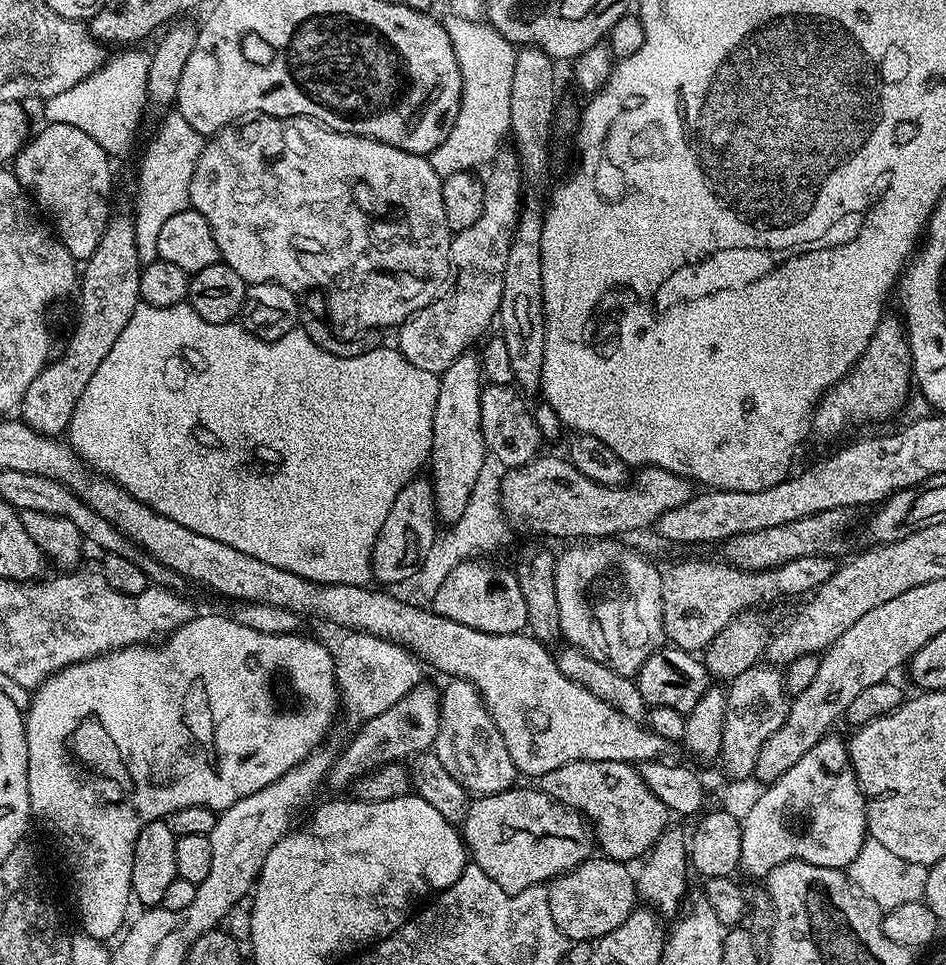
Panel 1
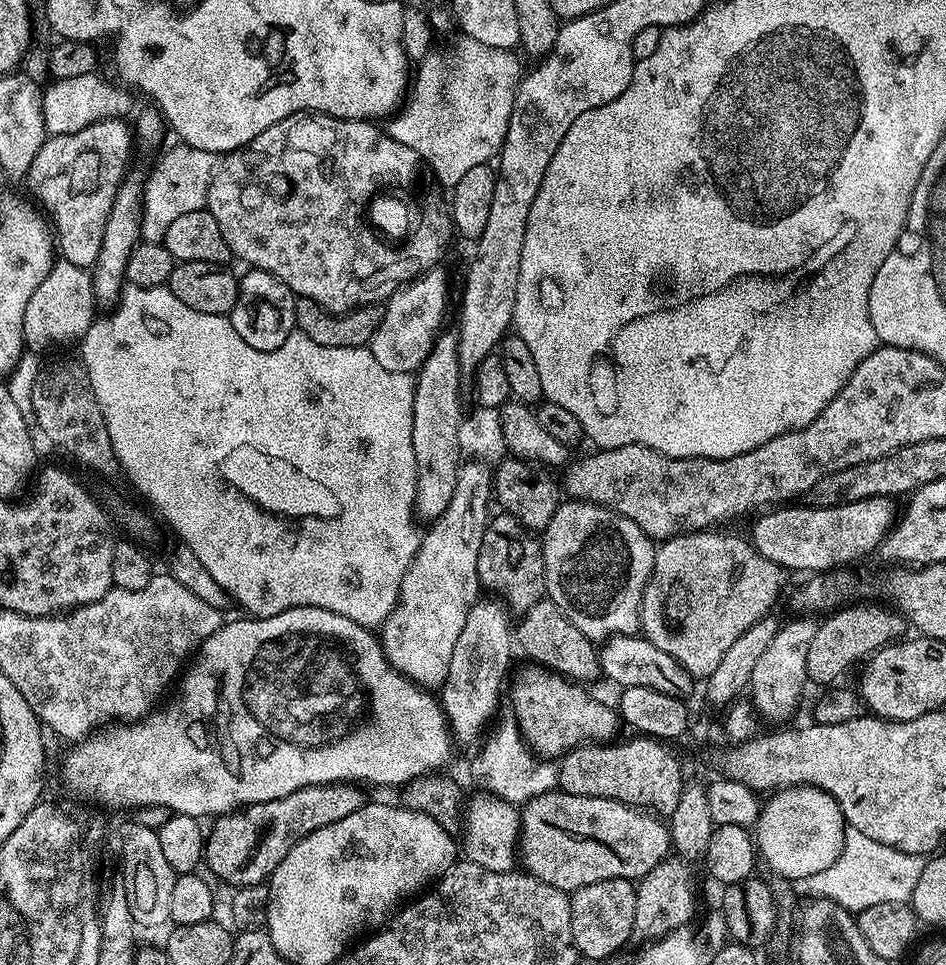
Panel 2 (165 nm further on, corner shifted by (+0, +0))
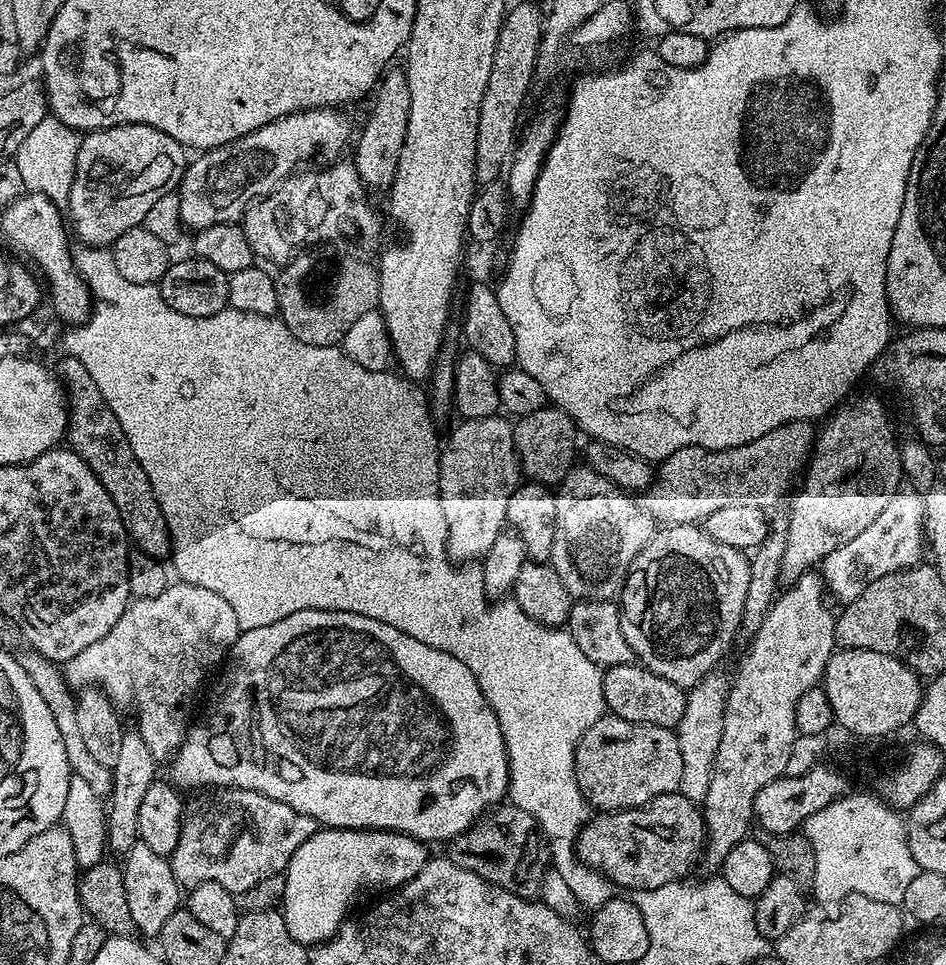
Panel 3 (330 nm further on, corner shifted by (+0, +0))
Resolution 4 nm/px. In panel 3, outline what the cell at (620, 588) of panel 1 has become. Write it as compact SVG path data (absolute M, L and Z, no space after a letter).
M587 466L573 467L558 485L555 497L556 529L550 561L552 569L556 571L558 578L562 578L562 586L566 586L566 590L576 600L615 601L628 577L628 569L632 567L634 558L638 558L646 542L650 542L650 538L658 530L657 521L644 511L635 495L629 494Z

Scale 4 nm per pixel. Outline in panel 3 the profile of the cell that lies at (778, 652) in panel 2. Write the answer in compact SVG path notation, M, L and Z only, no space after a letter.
M915 490L898 491L894 498L890 498L886 510L882 510L882 514L878 514L858 538L846 542L846 546L838 546L834 554L824 557L822 575L827 591L833 597L836 595L841 605L854 602L870 582L921 563L923 552L926 552L924 497Z

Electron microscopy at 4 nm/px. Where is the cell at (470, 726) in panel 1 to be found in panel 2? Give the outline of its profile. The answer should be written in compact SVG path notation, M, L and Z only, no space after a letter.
M499 598L484 599L477 599L470 614L466 614L462 635L450 657L450 674L438 696L453 737L464 744L472 744L485 735L484 727L500 704L500 691L504 688L504 675L512 660L512 648L514 652L514 624L508 621L509 609Z

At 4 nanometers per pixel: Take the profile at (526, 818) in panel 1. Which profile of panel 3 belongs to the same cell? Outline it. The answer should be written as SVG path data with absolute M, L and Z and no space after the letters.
M679 790L671 792L670 794L662 794L658 798L654 798L650 802L646 802L642 806L637 808L624 808L621 812L600 812L593 815L591 819L585 823L581 828L580 833L576 836L576 854L579 863L595 868L597 872L603 872L606 879L612 881L613 885L616 885L619 889L632 888L631 890L643 890L646 888L657 888L663 884L674 884L685 879L684 876L692 867L696 864L696 859L701 859L702 853L706 848L706 833L704 830L704 813L701 805L697 801L686 798Z

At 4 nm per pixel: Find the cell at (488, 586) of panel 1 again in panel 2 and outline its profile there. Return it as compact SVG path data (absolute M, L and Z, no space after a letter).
M507 514L500 515L491 517L484 535L484 545L478 558L478 574L481 585L487 591L488 588L492 591L489 593L503 600L513 613L523 614L529 612L539 600L545 599L546 596L542 544L539 539L525 534L526 529L518 518Z

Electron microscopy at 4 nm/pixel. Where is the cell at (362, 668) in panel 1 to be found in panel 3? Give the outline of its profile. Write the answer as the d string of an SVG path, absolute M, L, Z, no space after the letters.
M503 415L464 420L440 453L440 501L448 527L448 559L480 562L506 528L506 502L521 483L512 424Z

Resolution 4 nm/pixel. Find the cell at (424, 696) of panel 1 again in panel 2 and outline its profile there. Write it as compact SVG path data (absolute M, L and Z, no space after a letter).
M352 782L306 786L302 790L294 790L294 794L286 794L286 798L250 804L241 812L227 813L219 817L213 823L216 825L212 832L210 828L207 833L203 863L206 868L208 864L209 870L218 879L232 884L233 889L265 883L282 858L286 858L286 854L290 854L302 838L364 807L366 797L363 790L363 787Z

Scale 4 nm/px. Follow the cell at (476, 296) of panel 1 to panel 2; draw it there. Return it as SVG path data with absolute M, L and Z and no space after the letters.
M429 270L411 284L388 297L384 317L370 341L374 358L386 370L415 373L430 354L437 336L445 327L444 311L448 308L448 280L440 270Z

